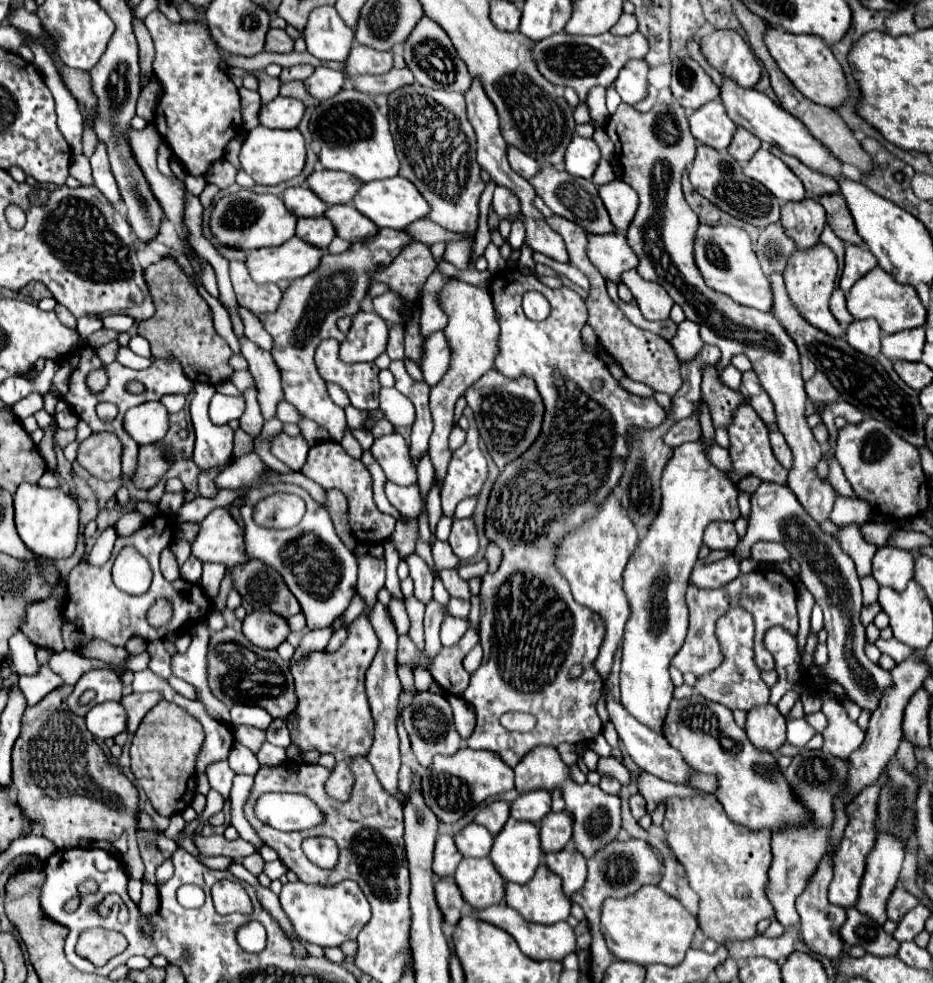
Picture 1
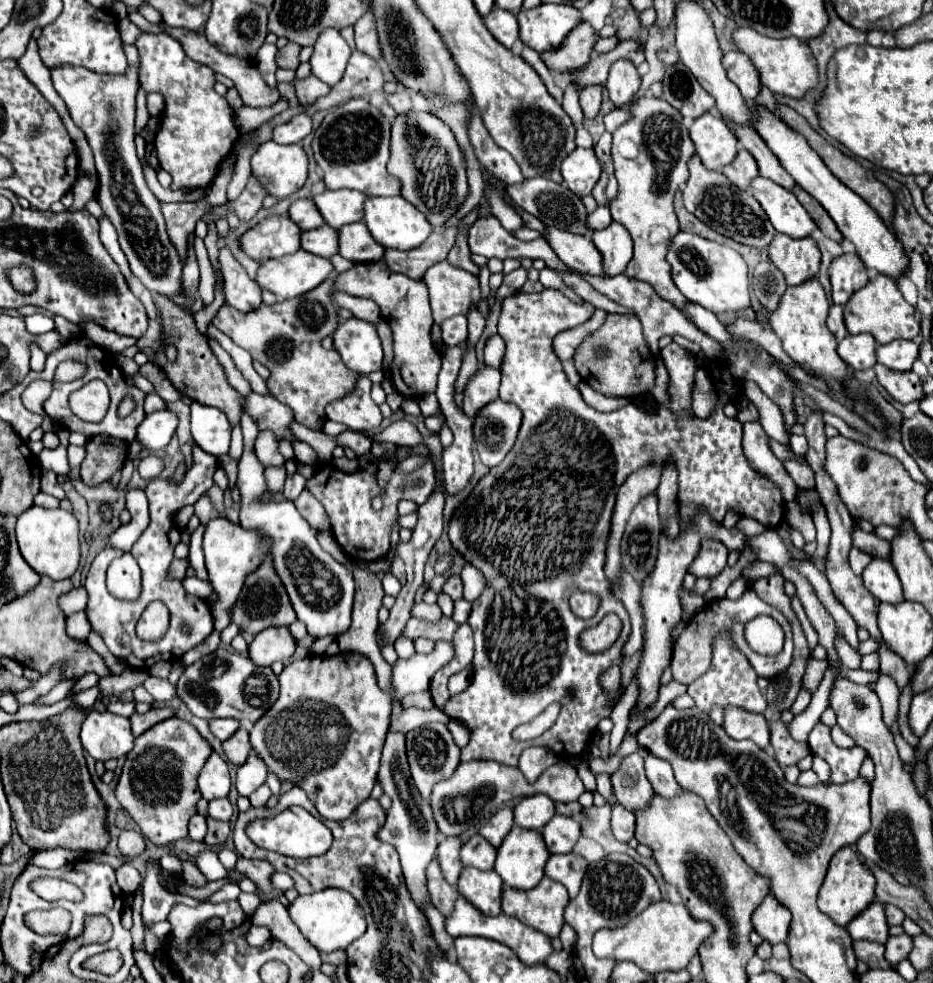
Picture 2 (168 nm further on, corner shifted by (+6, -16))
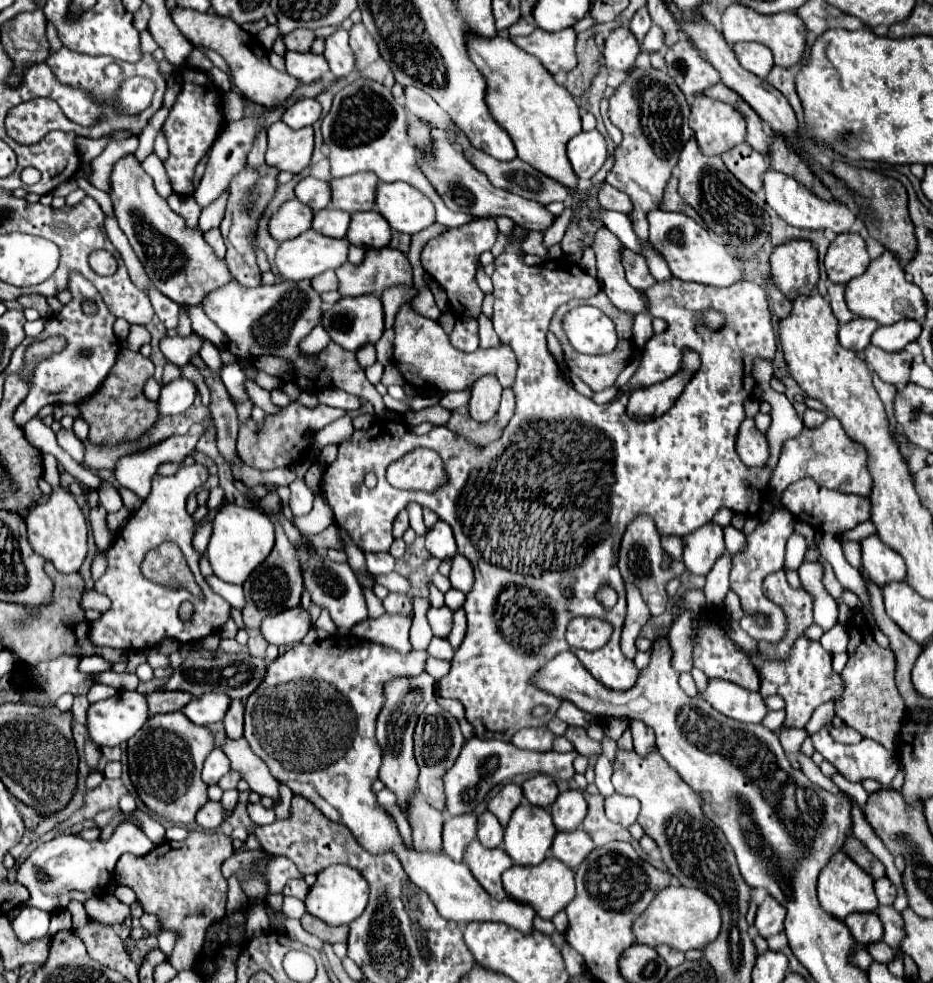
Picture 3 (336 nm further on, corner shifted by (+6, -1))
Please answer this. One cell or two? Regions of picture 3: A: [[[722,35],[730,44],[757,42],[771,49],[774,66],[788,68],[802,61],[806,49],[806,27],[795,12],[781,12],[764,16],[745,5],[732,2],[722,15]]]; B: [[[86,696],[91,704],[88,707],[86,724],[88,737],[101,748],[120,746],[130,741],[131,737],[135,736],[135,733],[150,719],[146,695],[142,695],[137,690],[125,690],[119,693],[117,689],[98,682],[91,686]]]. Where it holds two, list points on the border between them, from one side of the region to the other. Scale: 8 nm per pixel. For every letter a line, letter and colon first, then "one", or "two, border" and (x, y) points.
A: one
B: two, border (118, 693), (104, 699), (91, 704)

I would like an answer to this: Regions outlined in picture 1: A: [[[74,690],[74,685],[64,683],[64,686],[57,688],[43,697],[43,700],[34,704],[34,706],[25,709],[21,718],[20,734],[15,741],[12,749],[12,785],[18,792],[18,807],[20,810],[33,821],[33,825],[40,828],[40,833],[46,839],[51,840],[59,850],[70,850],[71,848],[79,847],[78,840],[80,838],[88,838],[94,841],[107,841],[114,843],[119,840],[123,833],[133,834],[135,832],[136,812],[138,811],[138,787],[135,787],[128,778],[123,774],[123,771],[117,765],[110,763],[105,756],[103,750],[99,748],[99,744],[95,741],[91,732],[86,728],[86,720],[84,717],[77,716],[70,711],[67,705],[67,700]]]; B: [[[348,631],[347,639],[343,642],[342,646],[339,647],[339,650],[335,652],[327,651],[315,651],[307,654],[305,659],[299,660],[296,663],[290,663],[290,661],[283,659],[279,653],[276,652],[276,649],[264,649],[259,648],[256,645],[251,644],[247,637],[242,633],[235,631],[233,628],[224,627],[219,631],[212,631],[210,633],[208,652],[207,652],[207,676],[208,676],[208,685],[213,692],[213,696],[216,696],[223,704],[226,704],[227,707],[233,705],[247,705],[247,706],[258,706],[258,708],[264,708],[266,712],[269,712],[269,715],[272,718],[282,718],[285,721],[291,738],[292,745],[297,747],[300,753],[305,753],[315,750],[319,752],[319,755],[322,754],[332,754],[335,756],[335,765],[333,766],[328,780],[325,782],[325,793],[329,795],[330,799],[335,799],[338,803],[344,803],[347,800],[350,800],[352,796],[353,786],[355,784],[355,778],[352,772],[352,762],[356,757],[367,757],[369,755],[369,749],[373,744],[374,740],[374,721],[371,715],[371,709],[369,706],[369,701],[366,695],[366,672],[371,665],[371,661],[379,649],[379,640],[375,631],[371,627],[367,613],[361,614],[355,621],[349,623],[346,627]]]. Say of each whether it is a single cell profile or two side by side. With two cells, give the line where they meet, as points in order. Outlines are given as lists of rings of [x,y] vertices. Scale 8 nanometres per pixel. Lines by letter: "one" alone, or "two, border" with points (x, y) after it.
A: one
B: two, border (290, 663), (289, 670), (293, 678), (293, 694), (296, 698), (296, 704), (285, 719)

